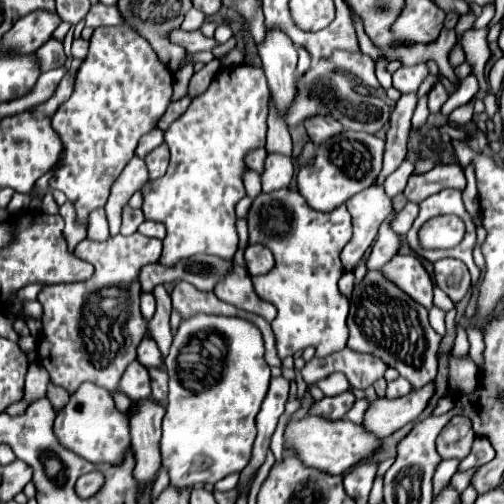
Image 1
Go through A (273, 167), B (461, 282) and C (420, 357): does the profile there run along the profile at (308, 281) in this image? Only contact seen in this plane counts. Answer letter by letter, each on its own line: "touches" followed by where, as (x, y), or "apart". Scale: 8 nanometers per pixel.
A: touches (274, 190)
B: apart
C: touches (347, 323)

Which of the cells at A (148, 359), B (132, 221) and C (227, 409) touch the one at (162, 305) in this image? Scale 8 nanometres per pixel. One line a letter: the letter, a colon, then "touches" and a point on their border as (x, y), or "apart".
A: touches (158, 346)
B: apart
C: touches (170, 346)

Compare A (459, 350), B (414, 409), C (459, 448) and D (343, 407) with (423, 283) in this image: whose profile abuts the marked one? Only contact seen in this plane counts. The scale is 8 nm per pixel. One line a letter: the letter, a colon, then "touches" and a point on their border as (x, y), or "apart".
A: apart
B: apart
C: apart
D: apart

